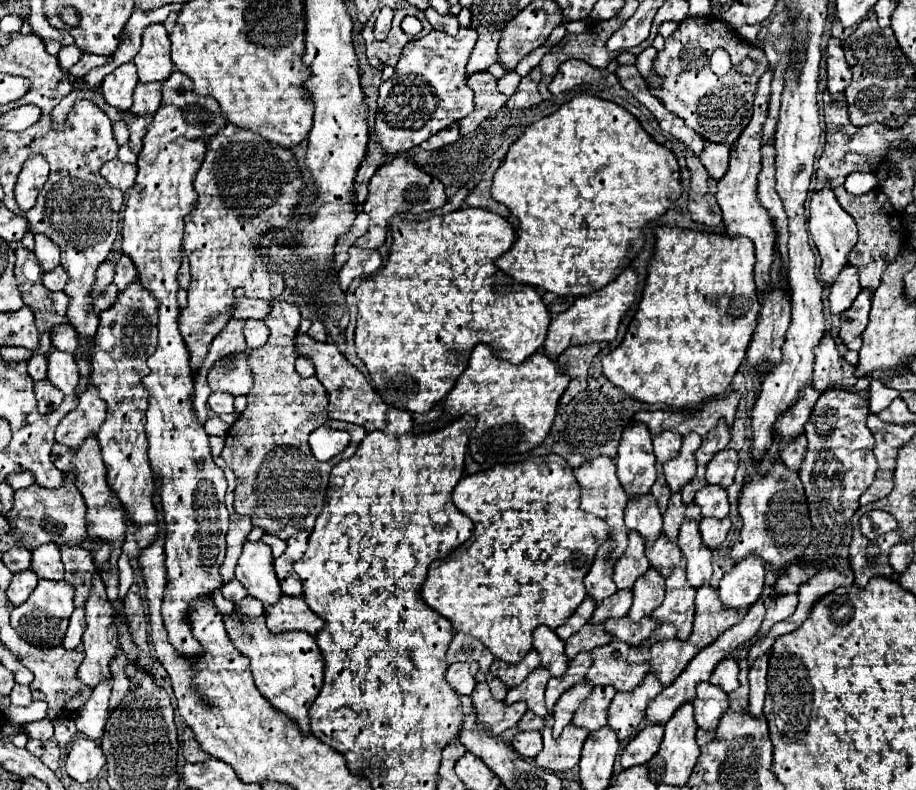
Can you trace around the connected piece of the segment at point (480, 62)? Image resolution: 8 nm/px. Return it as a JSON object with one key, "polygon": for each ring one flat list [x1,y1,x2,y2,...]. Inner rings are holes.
{"polygon":[[501,29,491,31,491,33,483,33,477,39,477,45,471,53,471,59,467,63,467,73,477,73,477,71,487,71,493,63,497,63,497,47,499,47,499,39,501,39]]}

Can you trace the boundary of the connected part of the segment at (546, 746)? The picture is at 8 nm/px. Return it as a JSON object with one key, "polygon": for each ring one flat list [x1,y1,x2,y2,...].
{"polygon":[[567,725,559,735,559,739,551,737,551,729,543,729,541,735,543,735,543,749,535,757,537,765,545,771,561,773,561,771,573,769,579,763,581,749,589,733,587,729]]}

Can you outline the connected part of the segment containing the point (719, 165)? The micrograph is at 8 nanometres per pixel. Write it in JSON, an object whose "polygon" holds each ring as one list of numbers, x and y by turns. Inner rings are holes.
{"polygon":[[705,141,703,153,701,153,701,163,705,165,705,169,711,173,713,179,721,179,723,173,727,171,727,163,729,163,729,147,725,145,715,145,711,141]]}

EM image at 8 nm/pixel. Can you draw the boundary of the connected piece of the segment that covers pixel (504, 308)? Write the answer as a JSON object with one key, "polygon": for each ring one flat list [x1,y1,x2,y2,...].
{"polygon":[[467,207,467,209,457,209,457,211,441,215,441,217,429,217,425,221,393,219,391,221,391,235,393,235,393,245,391,245,389,259,385,261,385,265,375,275,371,275,369,279,363,279,361,285,355,291,357,307,359,307,357,329,355,329,355,351,357,351,357,357,365,363,367,371,369,371,373,383,375,383,375,389,383,397,385,403,389,403,393,407,399,407,399,409,407,409,407,411,427,413,435,403,445,399,445,395,453,389,455,381,465,371,469,355,471,355,471,351,473,351,473,347,477,343,491,345,493,353,499,359,505,359,509,363,523,363,531,353,535,353,535,351,539,351,543,347,543,341,547,337,547,329,549,329,551,317,549,317,549,311,547,311,541,295,531,285,523,285,523,283,515,281,513,277,509,277,507,273,503,273,495,265,495,259,499,255,503,255,507,249,511,249,511,245,515,243,515,227,505,217,501,217,497,213,491,213,487,209]]}

